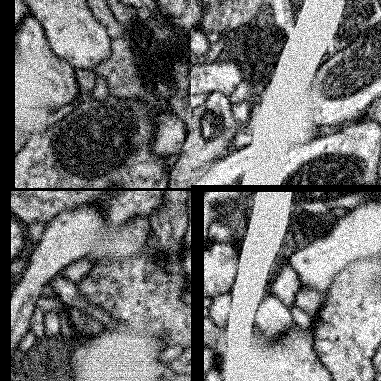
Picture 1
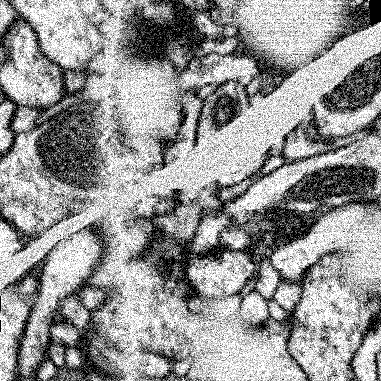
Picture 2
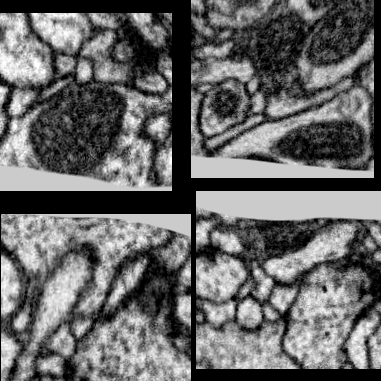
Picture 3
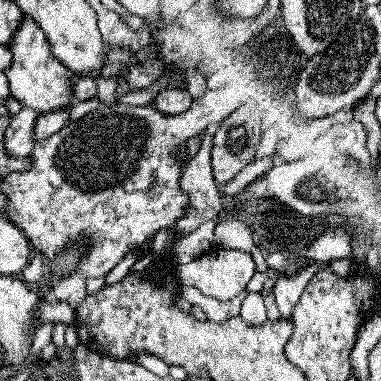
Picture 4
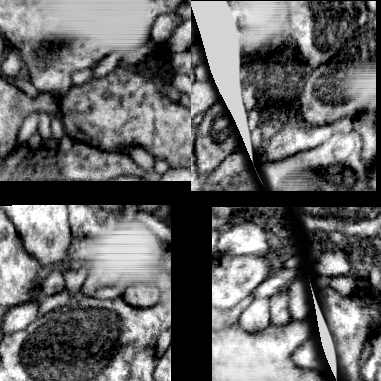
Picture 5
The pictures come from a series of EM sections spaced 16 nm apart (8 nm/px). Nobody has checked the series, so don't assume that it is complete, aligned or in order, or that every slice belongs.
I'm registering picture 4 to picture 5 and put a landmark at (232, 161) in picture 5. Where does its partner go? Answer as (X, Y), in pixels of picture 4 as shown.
(247, 172)

